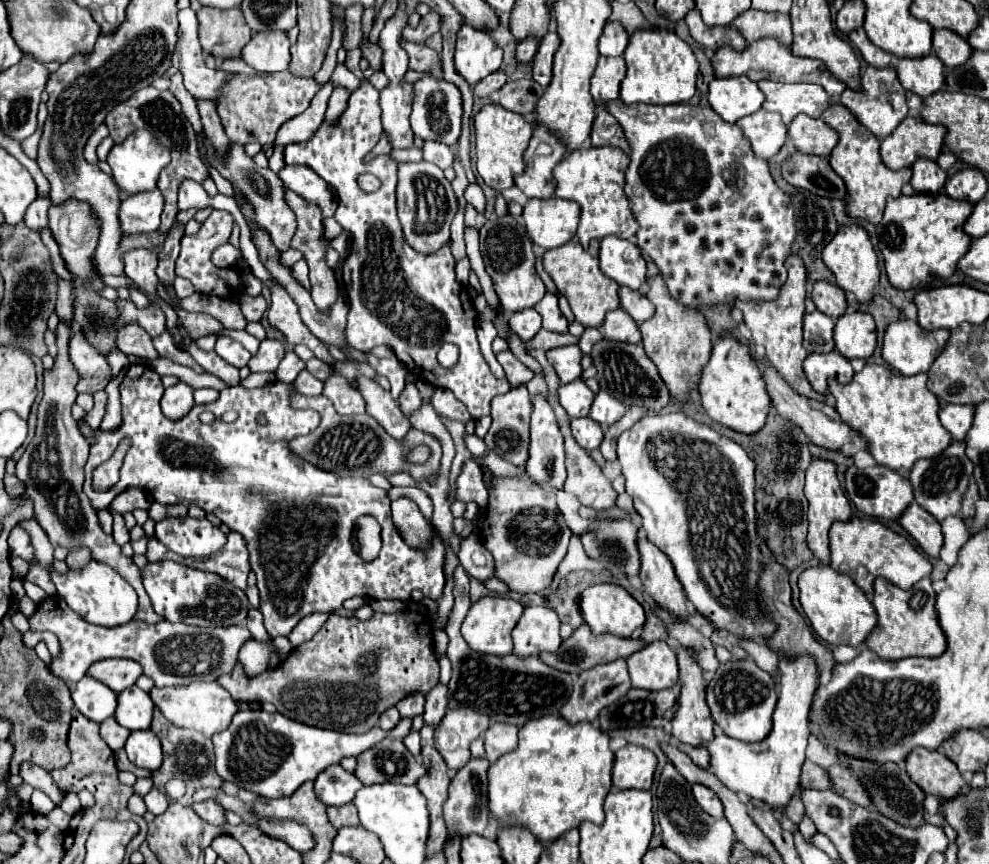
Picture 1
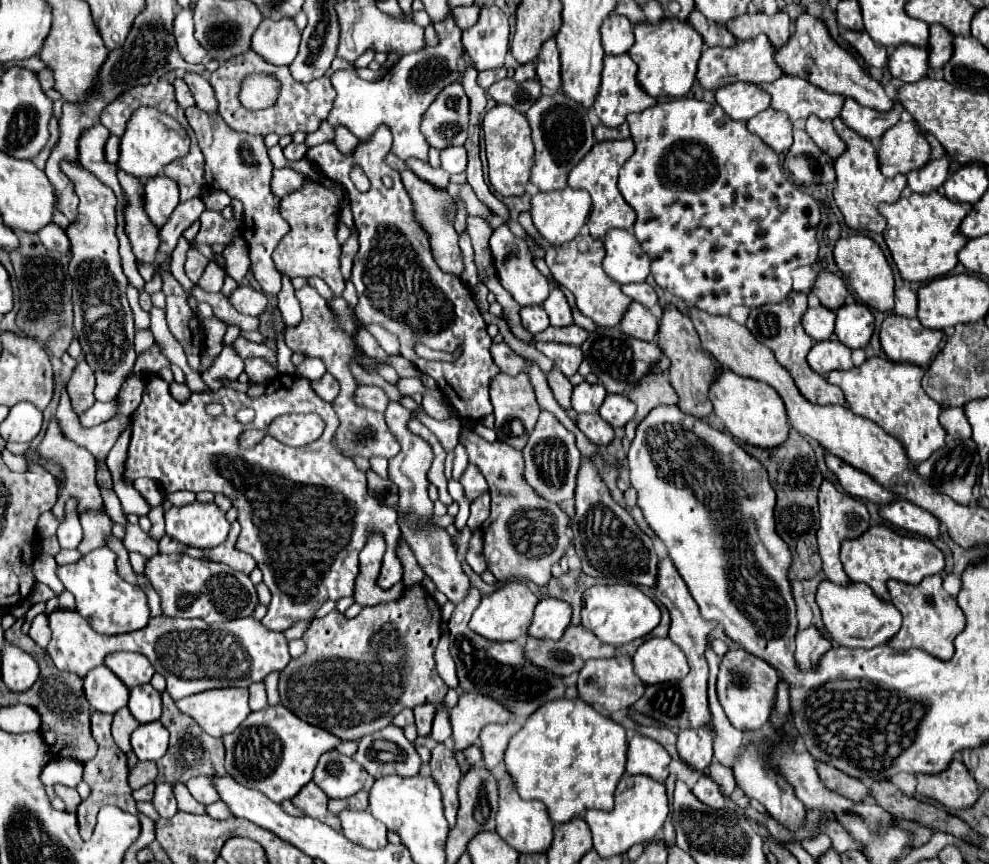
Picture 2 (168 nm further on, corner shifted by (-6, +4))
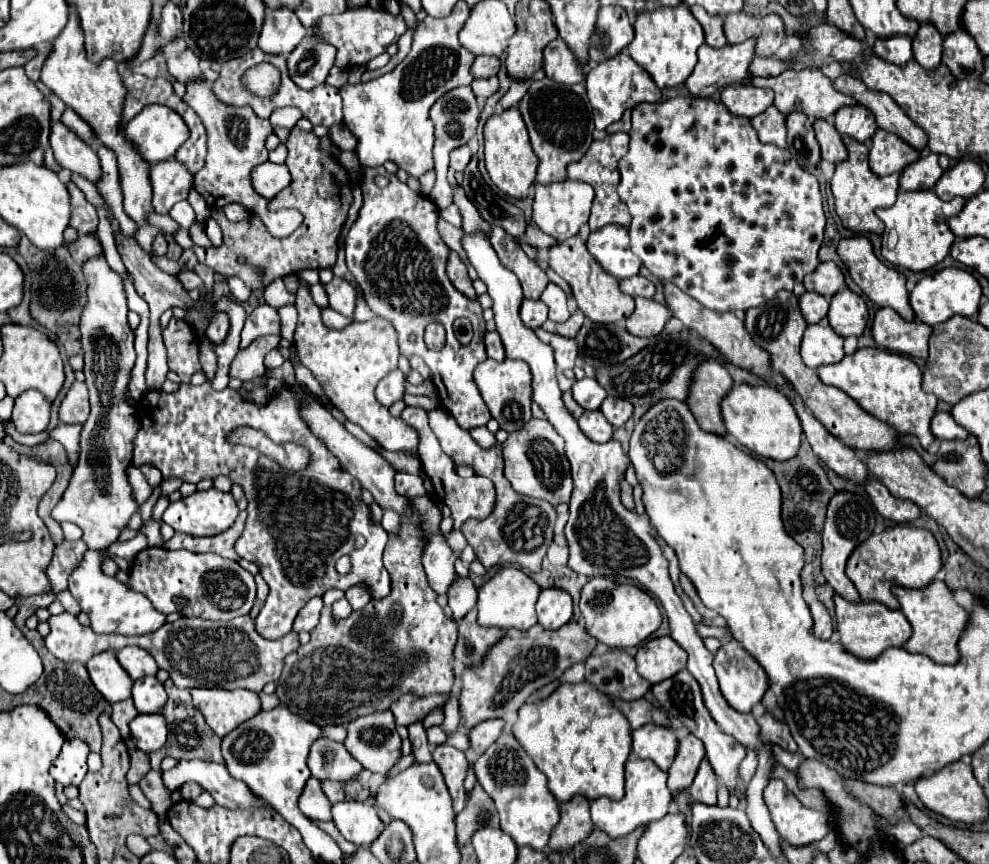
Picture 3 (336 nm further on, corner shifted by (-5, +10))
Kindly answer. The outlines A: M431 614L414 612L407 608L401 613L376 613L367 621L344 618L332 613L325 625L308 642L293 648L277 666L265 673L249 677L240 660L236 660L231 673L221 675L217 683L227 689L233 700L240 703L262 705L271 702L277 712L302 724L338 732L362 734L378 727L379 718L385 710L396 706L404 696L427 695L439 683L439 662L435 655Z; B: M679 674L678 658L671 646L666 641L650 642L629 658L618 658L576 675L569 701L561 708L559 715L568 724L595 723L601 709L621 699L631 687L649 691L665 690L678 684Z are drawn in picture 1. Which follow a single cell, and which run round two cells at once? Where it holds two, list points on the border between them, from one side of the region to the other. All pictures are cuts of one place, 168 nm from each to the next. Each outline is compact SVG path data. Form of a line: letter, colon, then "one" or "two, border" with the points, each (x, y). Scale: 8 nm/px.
A: one
B: two, border (626, 659), (625, 663), (632, 686)

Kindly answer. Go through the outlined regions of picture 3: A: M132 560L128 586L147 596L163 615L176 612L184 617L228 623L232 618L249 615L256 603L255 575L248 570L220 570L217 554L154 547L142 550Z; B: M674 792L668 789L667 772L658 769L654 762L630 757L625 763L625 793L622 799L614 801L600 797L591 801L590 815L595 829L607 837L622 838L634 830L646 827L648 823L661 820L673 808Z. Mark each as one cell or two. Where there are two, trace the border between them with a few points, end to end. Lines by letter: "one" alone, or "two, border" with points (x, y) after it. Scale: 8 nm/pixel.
A: one
B: one

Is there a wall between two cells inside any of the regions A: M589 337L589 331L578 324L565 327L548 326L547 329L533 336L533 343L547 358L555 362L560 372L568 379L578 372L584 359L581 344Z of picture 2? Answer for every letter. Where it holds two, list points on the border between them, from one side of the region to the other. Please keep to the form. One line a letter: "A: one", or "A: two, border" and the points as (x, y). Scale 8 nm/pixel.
A: two, border (533, 342), (545, 340), (577, 345), (579, 347)

